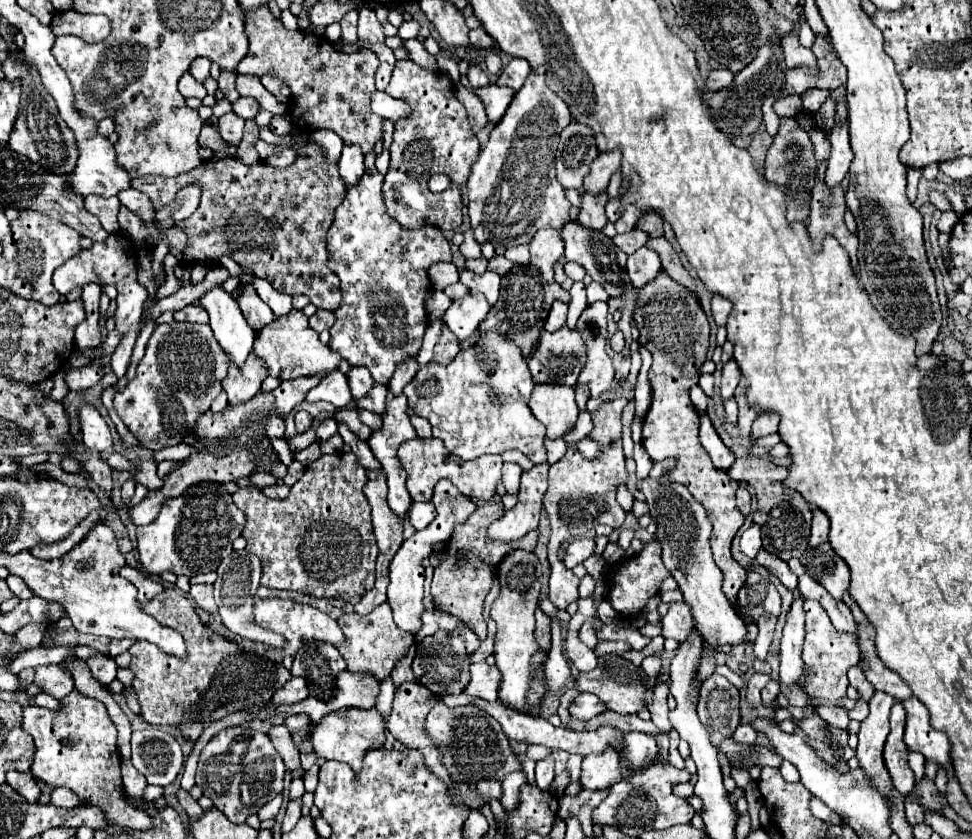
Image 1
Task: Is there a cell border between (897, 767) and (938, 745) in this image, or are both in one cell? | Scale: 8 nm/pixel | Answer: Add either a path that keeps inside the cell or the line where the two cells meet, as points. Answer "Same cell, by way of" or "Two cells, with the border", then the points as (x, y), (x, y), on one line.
Two cells, with the border (901, 701), (907, 713), (904, 731), (904, 741), (908, 746), (909, 752)

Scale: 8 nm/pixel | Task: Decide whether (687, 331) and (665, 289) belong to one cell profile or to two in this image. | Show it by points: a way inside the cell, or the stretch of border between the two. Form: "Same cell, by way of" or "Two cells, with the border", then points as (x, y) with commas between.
Same cell, by way of (680, 321)

